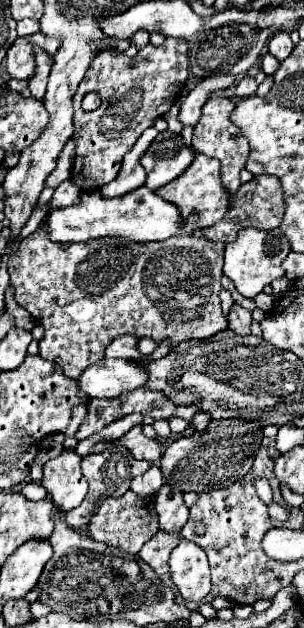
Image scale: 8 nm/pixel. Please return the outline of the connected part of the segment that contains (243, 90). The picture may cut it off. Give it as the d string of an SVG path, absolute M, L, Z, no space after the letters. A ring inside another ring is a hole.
M242 75L242 77L238 79L238 85L236 85L234 89L236 89L238 97L252 97L252 95L256 93L256 87L258 87L258 83L254 81L254 77Z

